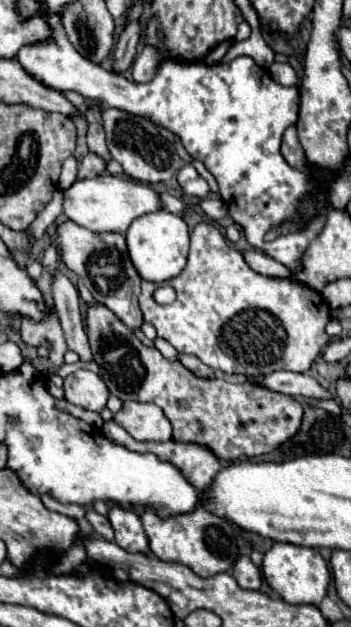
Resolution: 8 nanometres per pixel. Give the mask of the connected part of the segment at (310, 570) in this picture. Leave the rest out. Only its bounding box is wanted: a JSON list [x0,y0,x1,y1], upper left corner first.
[262,542,330,606]

